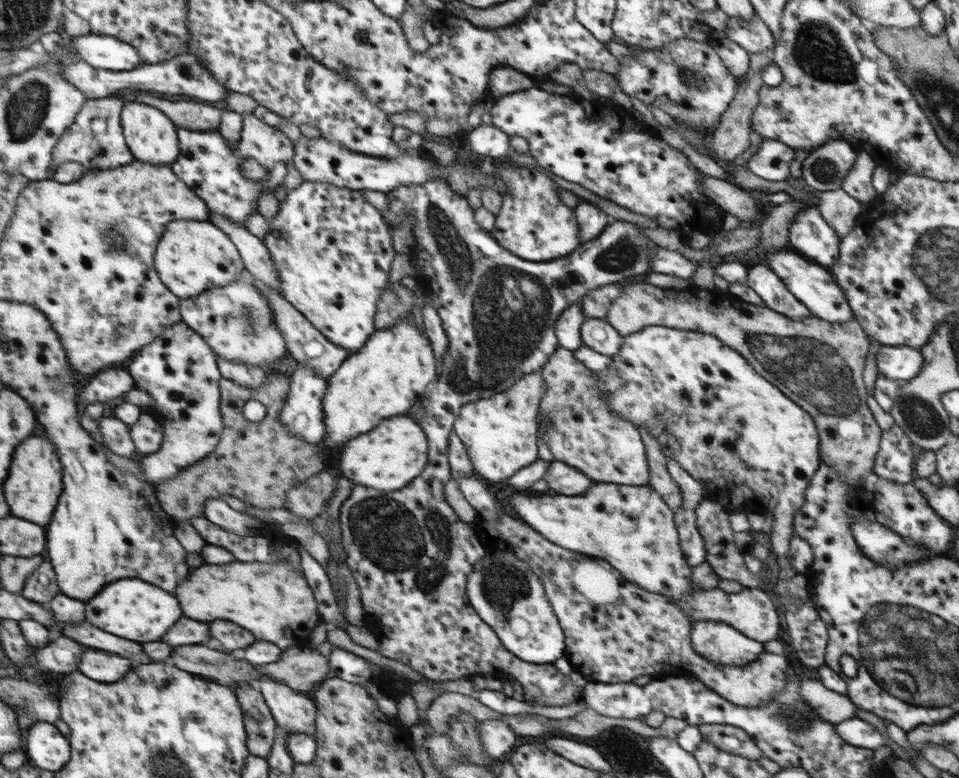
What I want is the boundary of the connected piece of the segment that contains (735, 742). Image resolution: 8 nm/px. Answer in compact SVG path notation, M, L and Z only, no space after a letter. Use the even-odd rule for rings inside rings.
M701 724L697 727L701 733L701 740L714 744L725 752L748 760L758 760L763 756L752 737L741 728L728 724Z

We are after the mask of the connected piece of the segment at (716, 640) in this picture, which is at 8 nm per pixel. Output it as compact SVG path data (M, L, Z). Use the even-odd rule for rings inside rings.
M711 620L692 622L689 641L691 641L693 650L697 651L697 655L721 665L747 665L753 659L757 659L759 653L763 652L762 643L743 636L737 629L727 624Z

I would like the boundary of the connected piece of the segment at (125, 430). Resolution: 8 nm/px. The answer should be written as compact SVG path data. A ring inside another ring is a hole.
M103 417L98 423L104 445L111 452L119 456L133 456L137 449L136 441L133 440L131 425L119 420L119 418Z

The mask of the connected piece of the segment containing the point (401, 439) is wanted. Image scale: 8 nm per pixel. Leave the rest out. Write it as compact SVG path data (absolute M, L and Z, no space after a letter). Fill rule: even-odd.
M389 416L373 428L373 432L365 432L365 436L357 436L357 440L349 440L349 448L339 458L338 473L343 472L353 484L363 488L373 488L379 492L393 492L403 488L409 480L416 478L425 466L427 444L421 432L411 418L406 416Z

